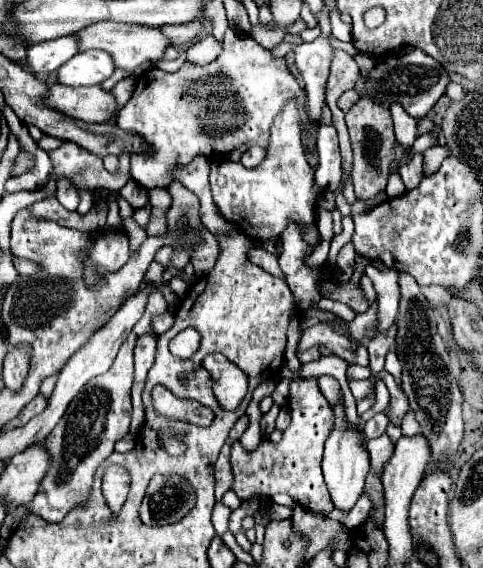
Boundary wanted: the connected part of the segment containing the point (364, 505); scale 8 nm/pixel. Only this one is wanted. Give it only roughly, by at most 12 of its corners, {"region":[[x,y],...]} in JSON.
{"region":[[364,494],[348,514],[328,512],[328,518],[342,520],[354,530],[366,522],[374,502]]}

